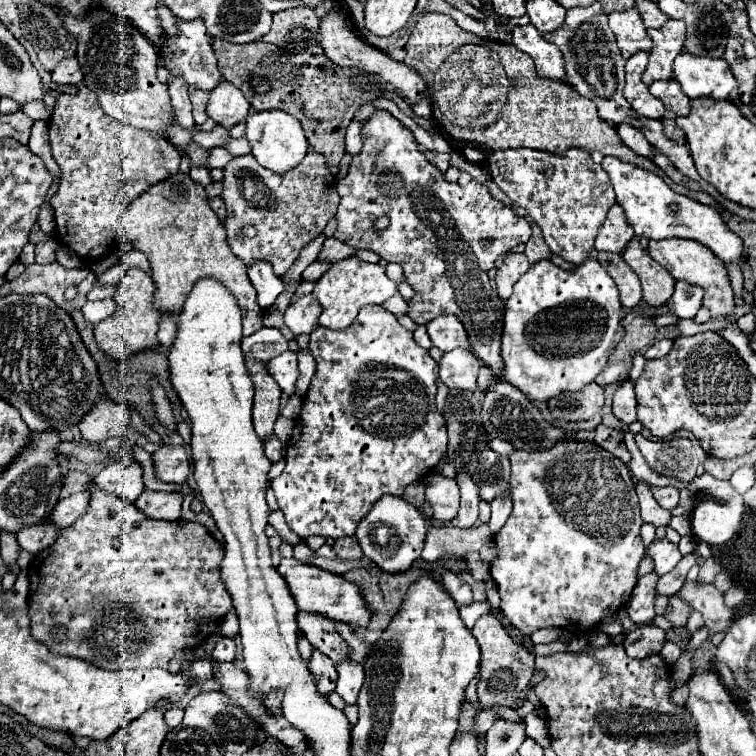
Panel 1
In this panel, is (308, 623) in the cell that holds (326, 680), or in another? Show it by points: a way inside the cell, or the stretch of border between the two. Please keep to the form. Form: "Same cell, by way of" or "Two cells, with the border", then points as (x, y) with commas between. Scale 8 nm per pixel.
Two cells, with the border (314, 648), (317, 648), (317, 650), (323, 652), (323, 654), (325, 654), (325, 656), (328, 656), (335, 664)

